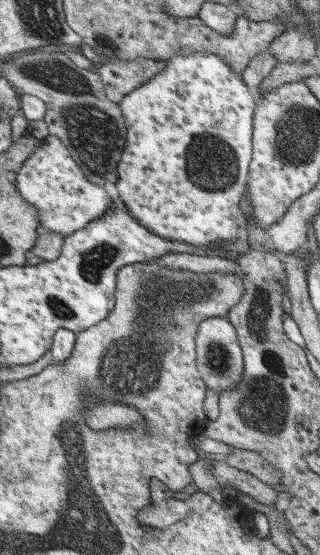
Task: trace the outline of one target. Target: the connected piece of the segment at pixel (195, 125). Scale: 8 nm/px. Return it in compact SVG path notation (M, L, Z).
M199 51L192 55L168 58L160 73L125 94L120 101L120 114L126 122L126 144L118 166L119 180L113 188L116 199L123 203L133 219L142 224L148 231L151 231L152 234L166 240L183 242L196 248L205 248L209 244L217 244L217 242L223 242L223 240L235 240L235 238L243 236L245 217L238 207L238 202L240 202L242 193L245 192L246 175L248 175L248 168L252 161L254 110L255 102L248 93L246 85L243 84L241 74L232 71L232 68L228 67L228 63L223 62L223 56Z

